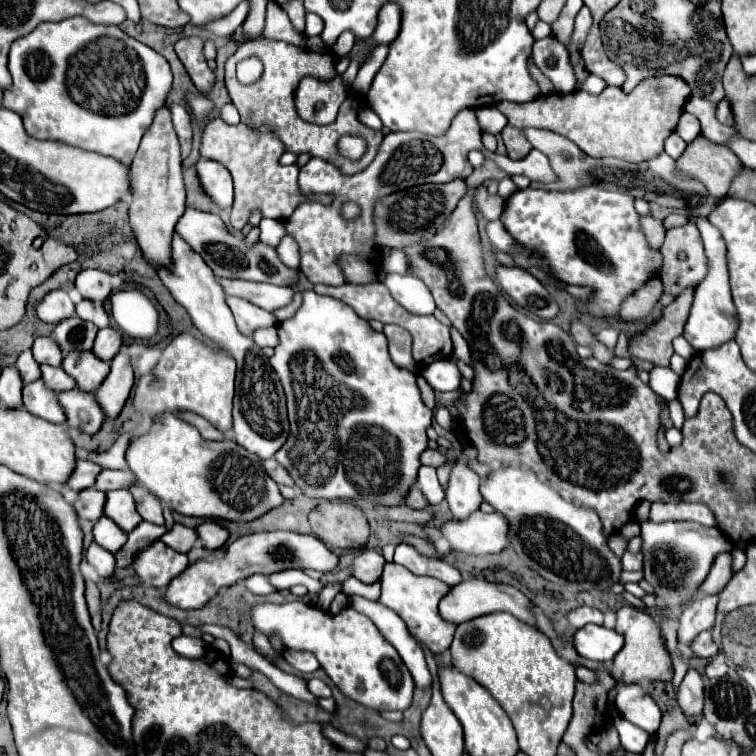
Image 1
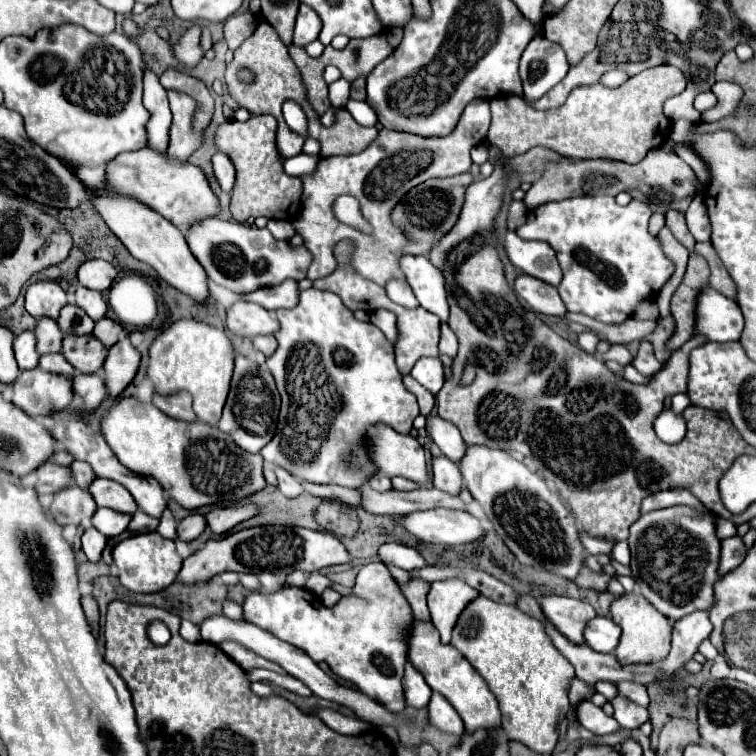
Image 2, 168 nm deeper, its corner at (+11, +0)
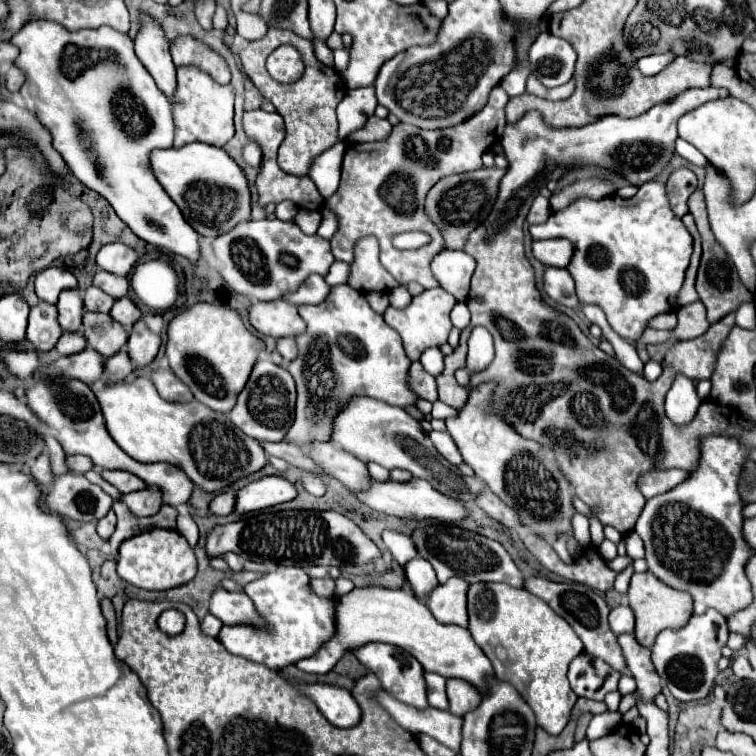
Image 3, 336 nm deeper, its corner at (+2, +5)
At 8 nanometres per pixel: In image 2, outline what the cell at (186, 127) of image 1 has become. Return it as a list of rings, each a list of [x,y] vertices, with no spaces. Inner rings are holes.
[[[168,91],[168,101],[172,111],[168,157],[174,161],[186,161],[202,143],[202,133],[192,131],[192,113],[196,103],[188,95],[176,91]]]

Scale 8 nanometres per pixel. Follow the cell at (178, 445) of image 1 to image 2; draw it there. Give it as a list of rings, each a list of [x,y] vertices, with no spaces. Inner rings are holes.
[[[134,397],[120,399],[102,419],[102,435],[118,461],[134,471],[136,475],[148,475],[154,477],[162,489],[184,509],[200,509],[204,505],[216,505],[220,501],[238,501],[244,497],[250,497],[266,487],[264,475],[262,475],[262,457],[252,455],[248,451],[242,451],[236,443],[232,443],[230,435],[224,435],[218,427],[210,427],[202,421],[186,423],[172,419],[164,415],[160,409],[156,409],[150,403],[140,403]]]

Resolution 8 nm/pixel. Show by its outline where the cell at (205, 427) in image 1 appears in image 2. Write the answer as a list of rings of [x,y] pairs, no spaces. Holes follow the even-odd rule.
[[[154,395],[152,403],[166,415],[174,417],[174,419],[182,419],[182,421],[196,421],[196,415],[192,411],[192,397],[190,395],[174,395],[174,397],[160,397]]]

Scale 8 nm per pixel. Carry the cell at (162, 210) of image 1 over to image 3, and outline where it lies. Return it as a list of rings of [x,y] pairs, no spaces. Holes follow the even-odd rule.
[[[141,14],[139,24],[141,24],[139,32],[133,40],[135,54],[149,70],[149,74],[155,78],[157,86],[171,98],[177,86],[177,80],[175,80],[175,64],[169,52],[169,40],[161,24],[153,16]]]

